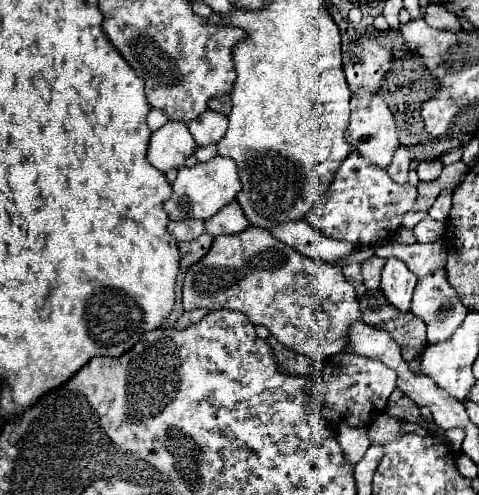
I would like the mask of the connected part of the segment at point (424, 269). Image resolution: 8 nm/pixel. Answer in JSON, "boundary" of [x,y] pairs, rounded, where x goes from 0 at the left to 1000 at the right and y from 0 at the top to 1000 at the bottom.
{"boundary":[[[795,487],[795,495],[783,495],[787,519],[829,519],[837,523],[871,560],[887,560],[904,547],[916,547],[933,531],[933,511],[921,491],[862,491],[862,495],[837,495],[829,487]]]}

